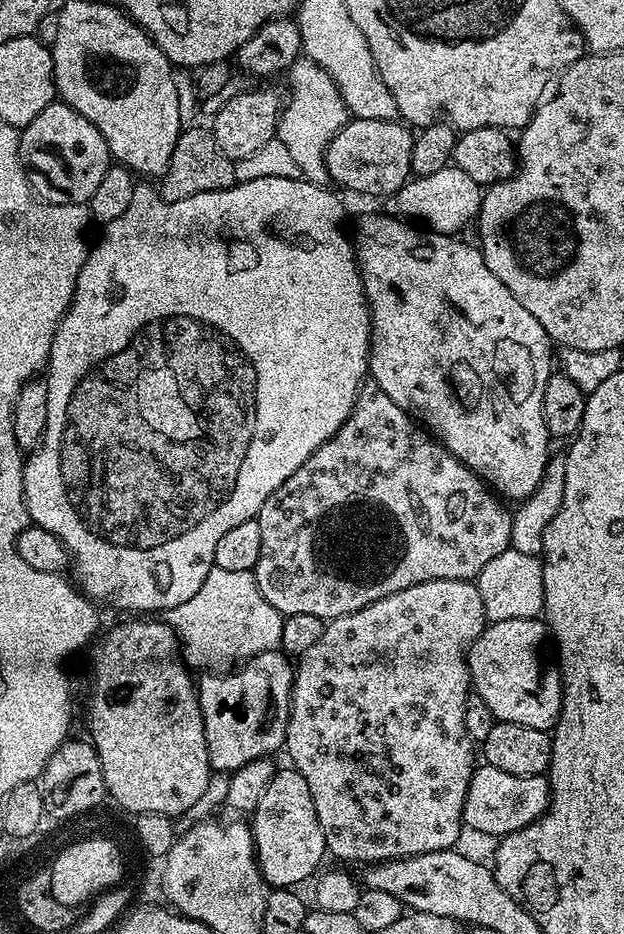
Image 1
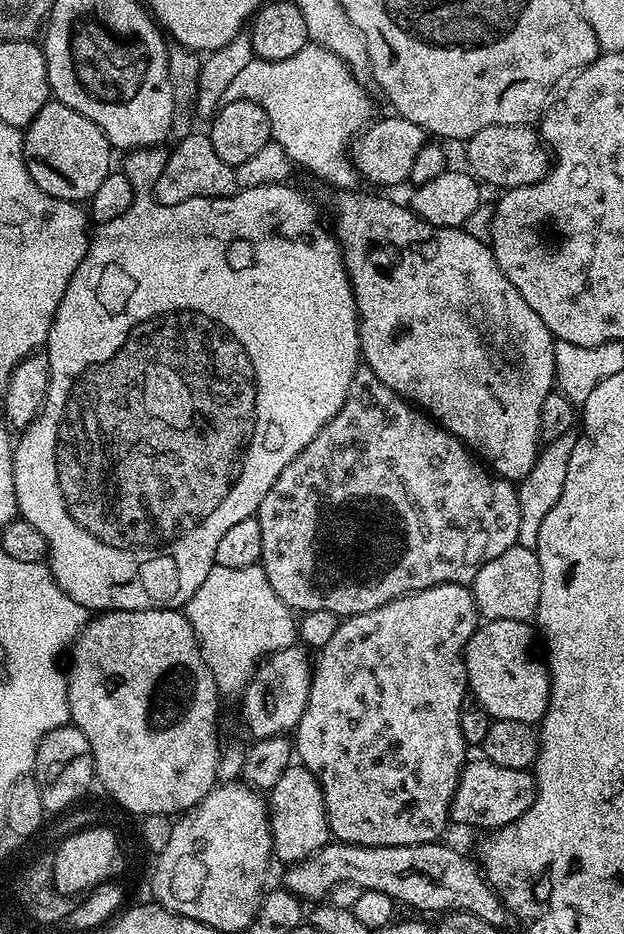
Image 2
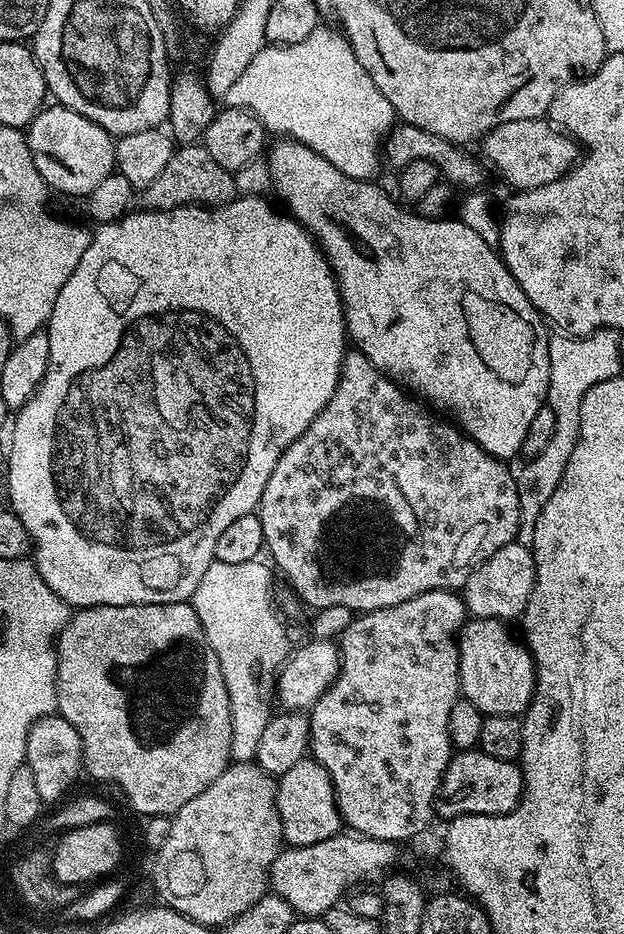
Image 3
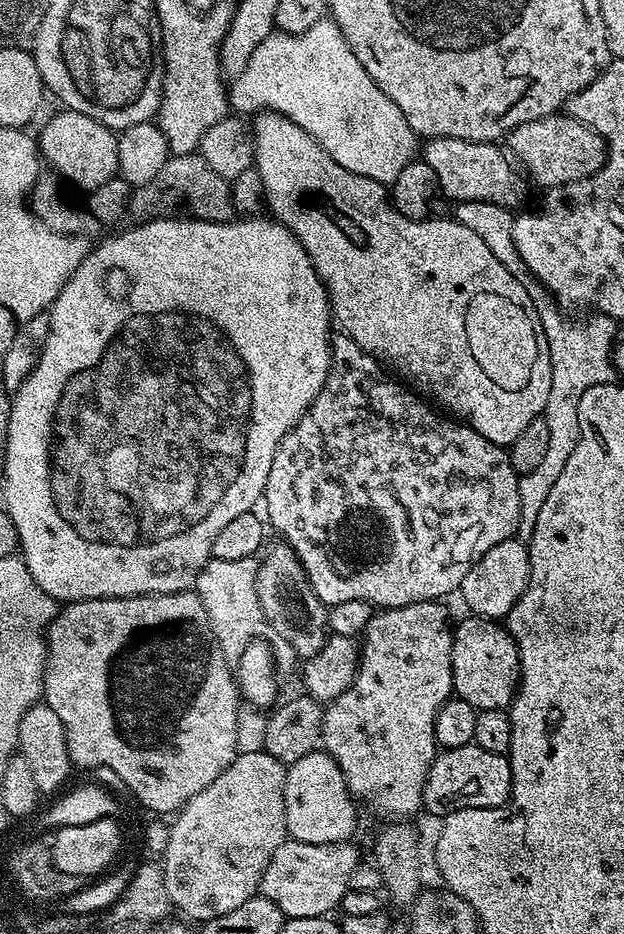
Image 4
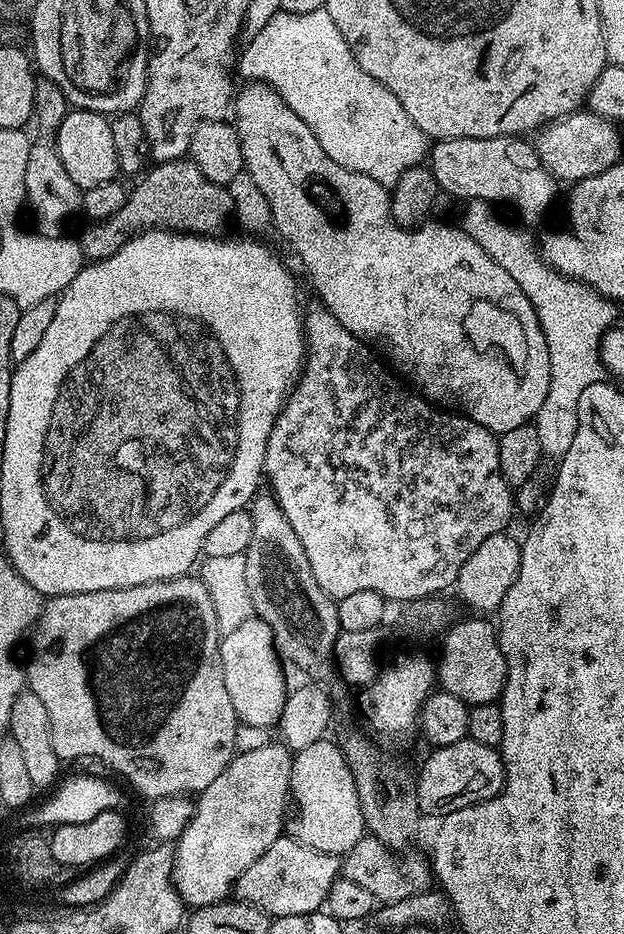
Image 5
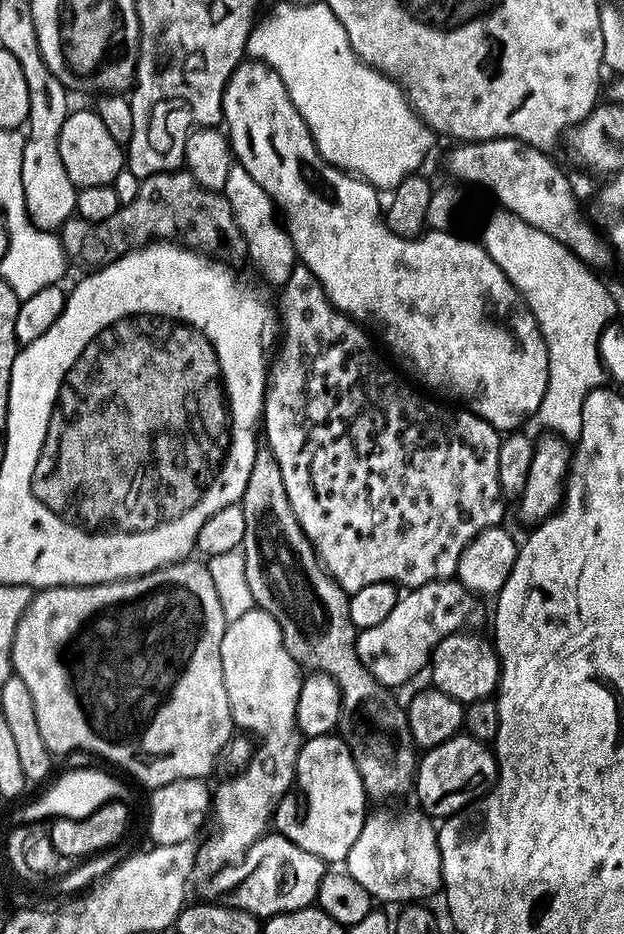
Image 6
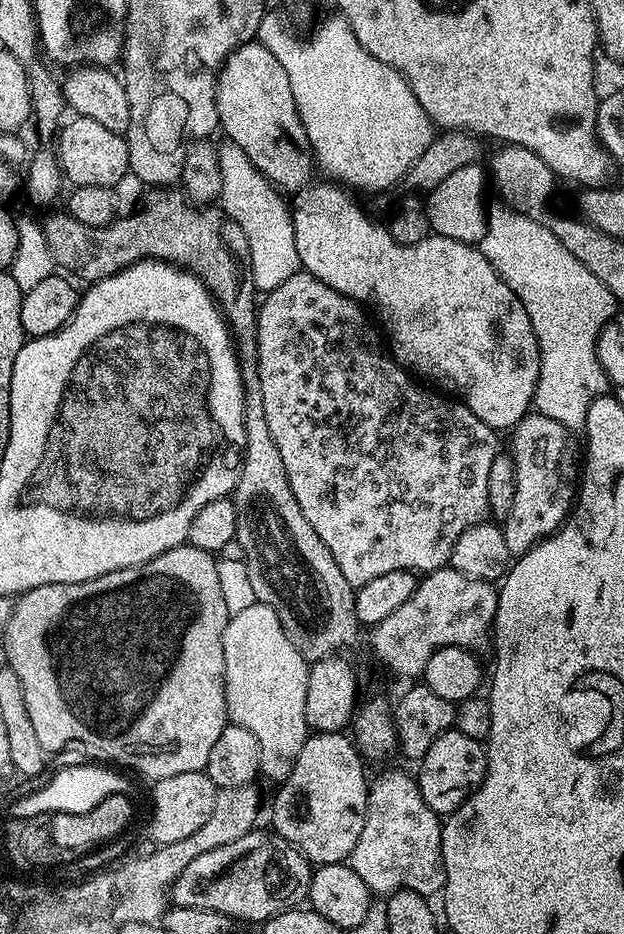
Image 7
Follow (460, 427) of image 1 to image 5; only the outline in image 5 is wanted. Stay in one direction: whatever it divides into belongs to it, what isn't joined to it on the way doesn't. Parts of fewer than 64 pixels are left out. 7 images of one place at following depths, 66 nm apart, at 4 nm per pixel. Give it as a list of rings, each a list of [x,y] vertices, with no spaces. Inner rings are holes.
[[[248,82],[244,85],[245,88],[241,92],[239,89],[234,96],[234,116],[236,112],[234,123],[238,138],[242,142],[245,169],[248,176],[254,178],[254,186],[258,186],[258,190],[262,190],[262,194],[268,199],[275,231],[280,231],[288,239],[289,246],[296,251],[296,256],[304,263],[305,270],[312,275],[312,284],[320,295],[319,303],[327,308],[330,314],[334,314],[334,318],[338,318],[338,322],[346,326],[350,334],[365,342],[376,340],[375,347],[384,348],[385,354],[388,355],[387,363],[401,377],[409,376],[413,380],[411,383],[429,401],[468,416],[483,428],[488,428],[497,434],[514,430],[514,426],[522,426],[535,418],[542,402],[546,402],[546,394],[550,390],[550,350],[546,346],[546,338],[542,334],[538,314],[534,314],[534,306],[530,306],[530,298],[522,294],[522,286],[518,286],[518,282],[514,282],[514,278],[510,278],[510,274],[506,274],[506,270],[502,270],[502,266],[498,266],[498,262],[494,262],[494,258],[490,258],[490,254],[486,254],[486,250],[482,250],[482,246],[478,246],[478,242],[474,242],[474,238],[470,238],[470,234],[466,234],[463,227],[451,228],[448,224],[428,222],[415,230],[401,228],[392,217],[390,192],[385,185],[379,184],[377,180],[364,173],[340,166],[338,162],[328,157],[310,127],[286,104],[271,85],[265,82]]]

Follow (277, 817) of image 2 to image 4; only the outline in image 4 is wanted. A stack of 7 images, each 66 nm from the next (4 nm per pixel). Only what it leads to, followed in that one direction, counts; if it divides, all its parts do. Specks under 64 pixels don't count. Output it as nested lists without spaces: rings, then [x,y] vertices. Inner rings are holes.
[[[317,750],[298,758],[298,762],[287,765],[288,773],[284,783],[284,809],[286,810],[286,826],[288,835],[298,842],[311,844],[342,844],[353,839],[352,831],[356,828],[357,801],[352,799],[346,786],[344,771],[334,762],[330,753]]]

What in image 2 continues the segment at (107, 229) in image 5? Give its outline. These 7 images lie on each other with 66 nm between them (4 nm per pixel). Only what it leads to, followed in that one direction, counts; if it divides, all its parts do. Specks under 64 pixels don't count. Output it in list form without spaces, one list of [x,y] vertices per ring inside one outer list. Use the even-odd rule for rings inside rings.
[[[207,134],[184,136],[176,144],[176,149],[168,152],[168,161],[158,174],[154,189],[154,198],[159,204],[174,206],[190,198],[222,198],[232,196],[238,191],[236,169],[233,165],[222,162]]]

